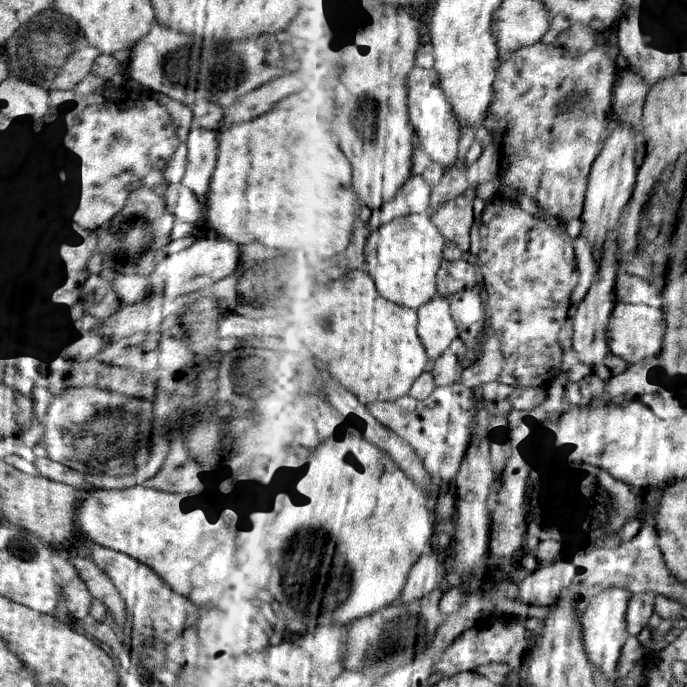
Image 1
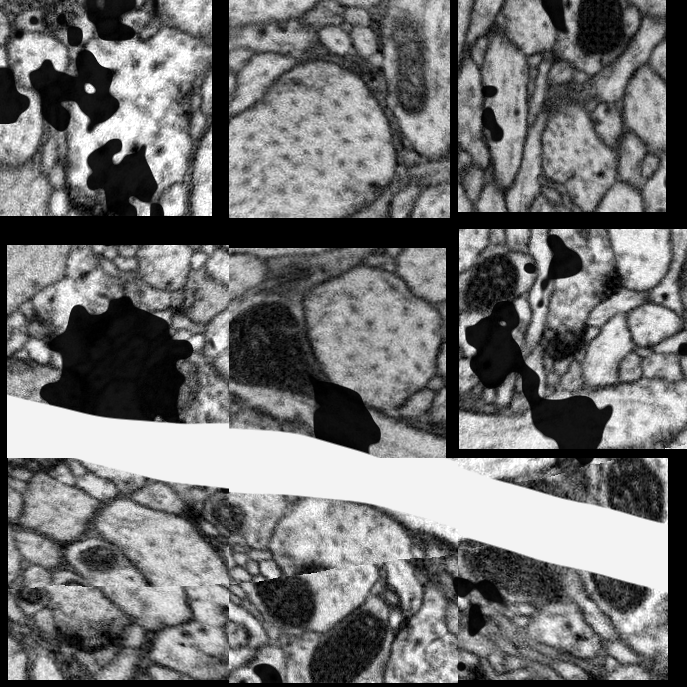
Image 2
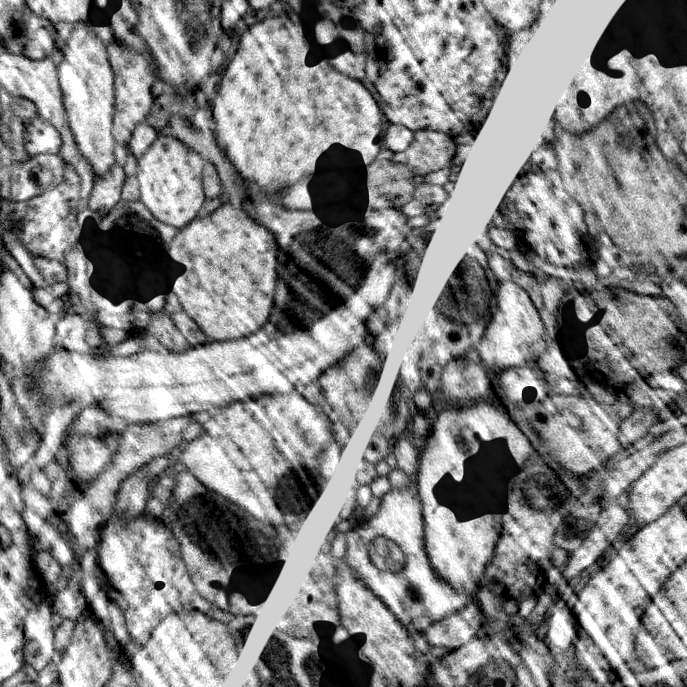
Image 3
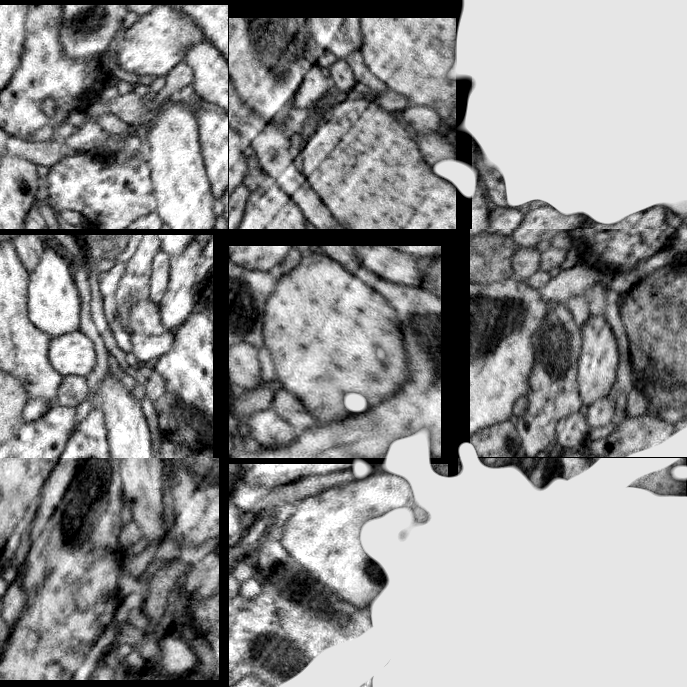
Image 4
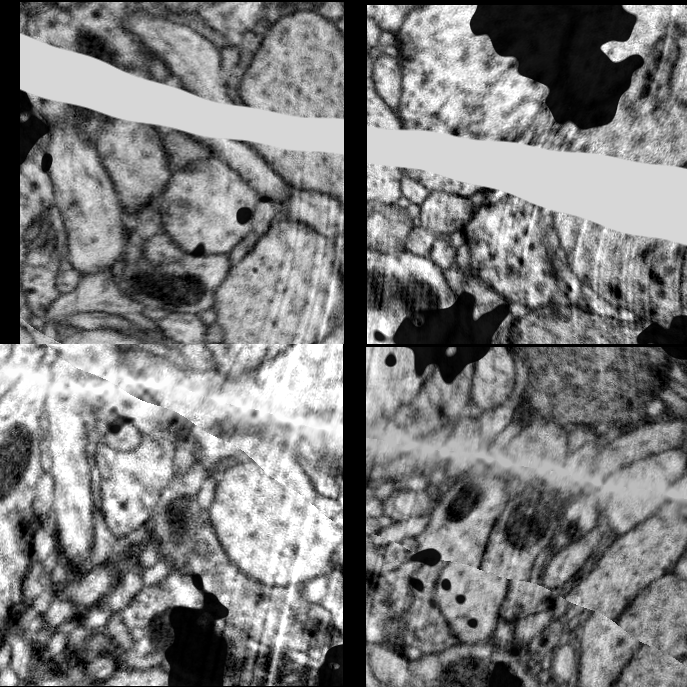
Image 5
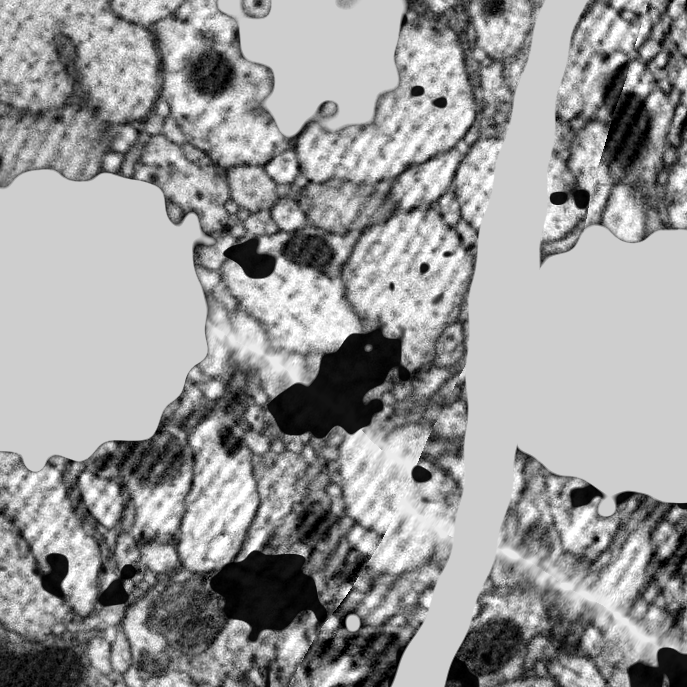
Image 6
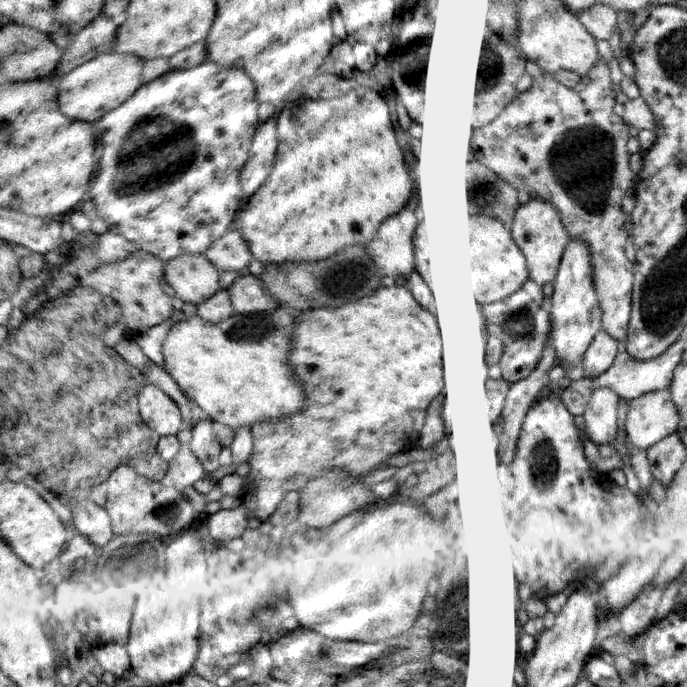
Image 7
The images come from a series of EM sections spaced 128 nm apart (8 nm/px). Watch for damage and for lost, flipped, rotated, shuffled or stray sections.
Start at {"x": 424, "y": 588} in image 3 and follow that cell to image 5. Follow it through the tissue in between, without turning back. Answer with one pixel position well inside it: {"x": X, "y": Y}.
{"x": 377, "y": 602}

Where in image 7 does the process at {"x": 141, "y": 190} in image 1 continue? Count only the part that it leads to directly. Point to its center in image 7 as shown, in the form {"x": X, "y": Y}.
{"x": 191, "y": 277}

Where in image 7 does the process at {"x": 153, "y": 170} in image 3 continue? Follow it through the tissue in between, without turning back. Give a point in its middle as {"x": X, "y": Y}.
{"x": 488, "y": 264}

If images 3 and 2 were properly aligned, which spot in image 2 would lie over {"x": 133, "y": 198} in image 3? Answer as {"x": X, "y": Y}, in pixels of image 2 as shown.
{"x": 488, "y": 248}

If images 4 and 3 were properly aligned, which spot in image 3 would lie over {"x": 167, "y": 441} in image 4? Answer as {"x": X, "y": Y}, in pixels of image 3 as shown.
{"x": 82, "y": 359}

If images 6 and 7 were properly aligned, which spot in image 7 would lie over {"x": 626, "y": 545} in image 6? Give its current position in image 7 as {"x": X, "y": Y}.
{"x": 580, "y": 584}

